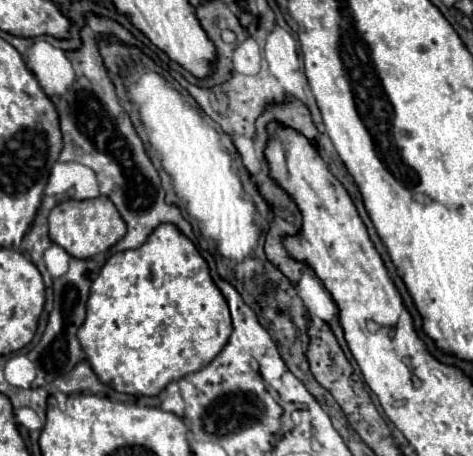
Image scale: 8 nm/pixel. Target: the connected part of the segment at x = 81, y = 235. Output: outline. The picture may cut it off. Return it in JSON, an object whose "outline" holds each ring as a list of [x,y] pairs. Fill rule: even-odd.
{"outline":[[[104,195],[84,199],[84,201],[62,201],[56,205],[48,215],[50,225],[50,239],[52,243],[66,249],[76,259],[90,259],[98,253],[104,253],[108,247],[112,247],[120,237],[126,233],[124,219],[120,217],[118,209],[112,205],[112,201]]]}

